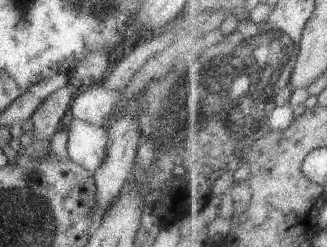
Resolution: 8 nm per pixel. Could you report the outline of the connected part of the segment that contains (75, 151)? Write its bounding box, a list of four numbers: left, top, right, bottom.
[65,118,107,173]

